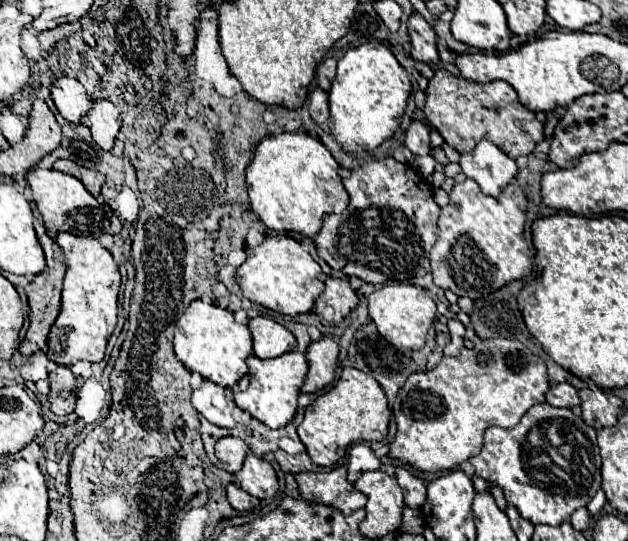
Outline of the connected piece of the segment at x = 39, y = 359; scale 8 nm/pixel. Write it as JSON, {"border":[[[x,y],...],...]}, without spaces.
{"border":[[[35,352],[35,354],[31,354],[29,360],[27,360],[27,364],[23,364],[23,368],[21,368],[23,380],[37,382],[37,380],[47,378],[47,364],[49,364],[49,360],[47,360],[45,352]]]}

